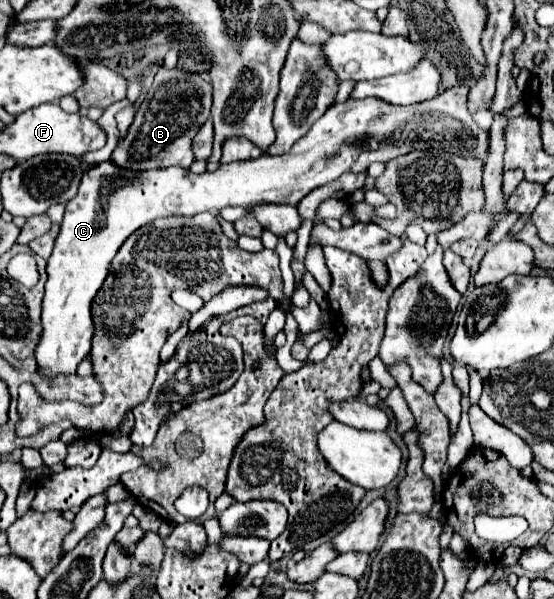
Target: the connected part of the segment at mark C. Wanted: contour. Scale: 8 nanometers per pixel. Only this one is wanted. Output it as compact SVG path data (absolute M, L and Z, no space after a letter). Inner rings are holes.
M459 85L453 89L447 89L439 99L439 103L419 103L419 105L393 105L383 99L365 97L365 99L347 99L343 103L333 103L327 113L317 119L311 127L311 131L299 139L289 153L271 157L261 155L253 161L235 161L229 165L219 165L217 171L209 173L191 173L181 167L165 167L165 169L151 169L151 171L131 171L117 167L113 161L103 161L99 165L93 165L91 171L83 173L79 191L75 199L67 203L65 217L61 223L59 237L55 241L55 249L47 261L47 283L45 283L45 297L43 297L43 333L39 341L39 349L35 349L35 359L43 373L55 375L55 373L75 373L77 365L89 355L91 341L95 333L95 323L91 315L91 303L101 289L105 277L109 275L109 267L113 257L117 255L123 241L137 231L139 227L159 219L159 217L173 217L173 215L185 215L193 217L203 211L221 211L223 207L257 207L257 205L297 205L309 191L319 187L321 183L329 183L337 179L339 175L351 171L361 173L365 171L373 161L391 161L399 155L407 155L417 149L425 147L439 147L445 151L451 151L459 157L475 157L485 163L489 155L489 129L481 129L471 113L467 111L467 87ZM421 115L435 115L435 121L417 121Z

